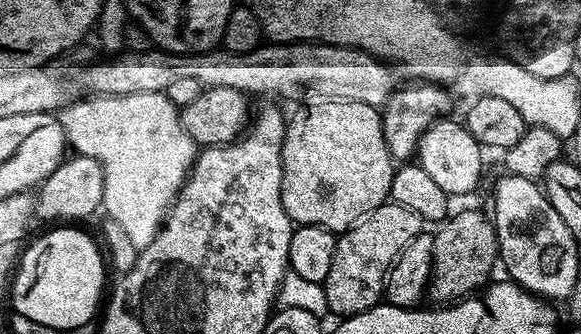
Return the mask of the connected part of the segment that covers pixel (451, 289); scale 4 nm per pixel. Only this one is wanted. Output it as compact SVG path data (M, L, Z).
M464 209L453 212L437 226L439 229L433 234L433 273L428 288L435 302L444 305L457 302L487 284L486 277L499 256L497 226L489 219L478 209Z

